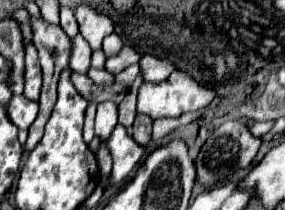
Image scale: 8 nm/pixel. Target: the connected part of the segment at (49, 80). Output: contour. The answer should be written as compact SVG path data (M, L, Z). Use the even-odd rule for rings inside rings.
M32 17L32 31L34 31L34 45L40 55L44 85L38 101L40 113L30 127L30 135L26 141L28 151L32 151L44 135L44 125L50 119L50 113L56 103L56 87L60 71L64 71L64 67L70 65L70 53L72 53L72 41L68 35L64 35L64 31L60 31L60 25L50 25L44 19Z

